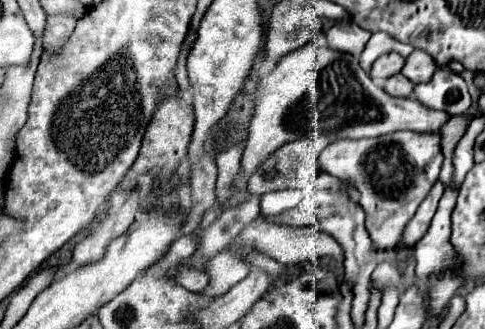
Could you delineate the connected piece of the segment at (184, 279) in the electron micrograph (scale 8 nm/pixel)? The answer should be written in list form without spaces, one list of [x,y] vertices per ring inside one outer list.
[[[181,269],[181,273],[177,275],[175,281],[177,281],[181,287],[199,293],[199,291],[203,291],[205,285],[209,283],[209,277],[207,277],[207,273],[197,273],[197,269]]]

